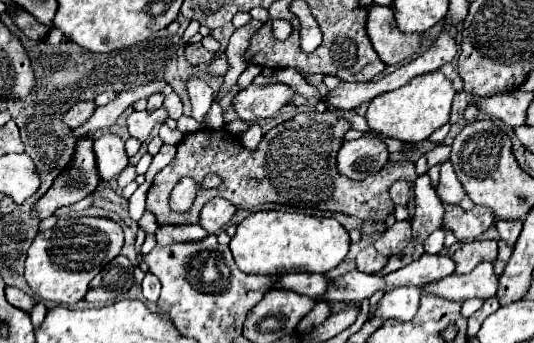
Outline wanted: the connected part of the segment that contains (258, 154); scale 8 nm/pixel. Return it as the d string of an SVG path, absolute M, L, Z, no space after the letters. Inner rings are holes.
M334 111L296 113L292 119L272 127L254 151L242 147L238 137L230 135L228 131L188 133L178 143L176 157L162 171L156 173L146 197L146 211L154 213L158 225L190 225L200 223L200 211L210 199L222 197L238 209L250 209L262 203L284 203L304 209L314 207L332 213L346 213L360 219L384 219L388 213L394 211L394 205L388 197L388 187L398 179L414 181L414 163L388 161L384 171L366 177L364 181L352 181L340 175L336 167L336 155L349 129L348 121ZM208 173L218 173L224 179L224 183L218 189L198 189L196 199L186 213L178 215L176 211L172 211L168 199L176 183L182 177L190 177L200 185Z

